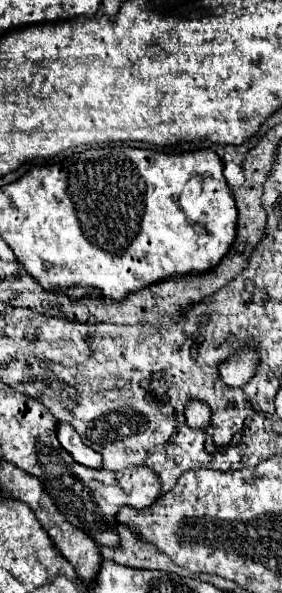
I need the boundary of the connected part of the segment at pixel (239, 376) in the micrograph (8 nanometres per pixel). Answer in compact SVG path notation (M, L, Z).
M245 350L239 352L237 356L233 356L233 360L227 360L225 364L221 364L221 378L225 378L225 384L229 386L237 386L237 384L247 384L247 380L251 380L253 372L257 368L257 356L253 356L253 352Z

